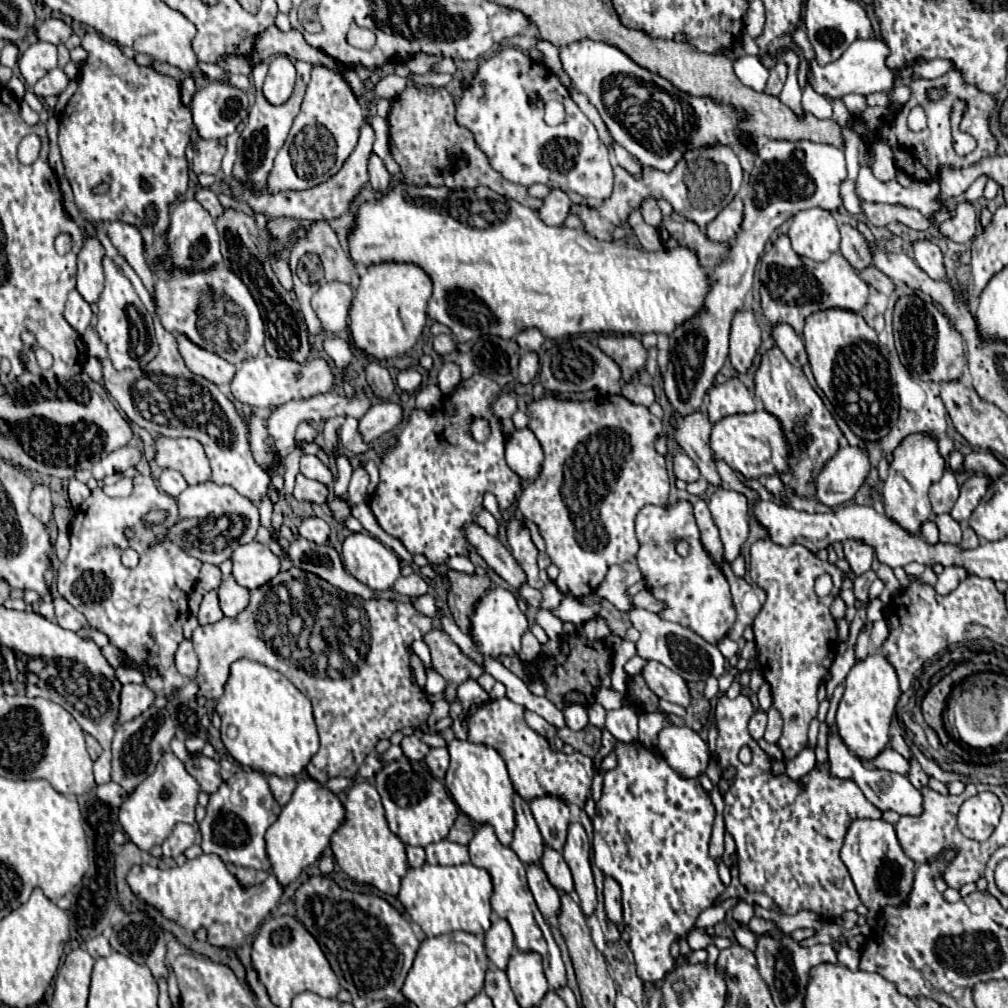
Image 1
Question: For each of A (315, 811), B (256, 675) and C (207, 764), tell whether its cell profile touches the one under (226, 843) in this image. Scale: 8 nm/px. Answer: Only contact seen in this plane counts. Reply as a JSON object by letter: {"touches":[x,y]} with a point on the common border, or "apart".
{"A":{"touches":[265,841]},"B":{"touches":[254,770]},"C":{"touches":[218,788]}}

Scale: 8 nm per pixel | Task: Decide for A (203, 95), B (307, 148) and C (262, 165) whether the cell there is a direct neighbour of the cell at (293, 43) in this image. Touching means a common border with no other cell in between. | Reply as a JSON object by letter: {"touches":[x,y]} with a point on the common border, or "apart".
{"A":"apart","B":{"touches":[326,66]},"C":{"touches":[304,61]}}

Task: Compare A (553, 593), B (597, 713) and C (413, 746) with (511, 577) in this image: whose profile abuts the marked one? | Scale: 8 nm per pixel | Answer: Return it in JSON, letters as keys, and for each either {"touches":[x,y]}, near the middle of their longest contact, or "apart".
{"A":"apart","B":"apart","C":"apart"}

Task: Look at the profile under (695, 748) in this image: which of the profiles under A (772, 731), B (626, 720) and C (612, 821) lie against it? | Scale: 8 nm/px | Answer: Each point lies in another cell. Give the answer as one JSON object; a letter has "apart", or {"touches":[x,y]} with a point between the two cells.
{"A":"apart","B":"apart","C":{"touches":[673,767]}}

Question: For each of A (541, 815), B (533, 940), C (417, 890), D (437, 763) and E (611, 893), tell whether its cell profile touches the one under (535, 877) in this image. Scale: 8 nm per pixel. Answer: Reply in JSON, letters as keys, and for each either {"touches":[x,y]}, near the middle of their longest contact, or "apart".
{"A":"apart","B":{"touches":[530,889]},"C":"apart","D":"apart","E":"apart"}

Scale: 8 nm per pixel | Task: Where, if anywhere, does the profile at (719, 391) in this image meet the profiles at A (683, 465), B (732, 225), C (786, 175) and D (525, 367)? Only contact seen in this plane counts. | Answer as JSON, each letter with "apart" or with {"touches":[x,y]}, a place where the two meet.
{"A":"apart","B":"apart","C":{"touches":[707,393]},"D":"apart"}

